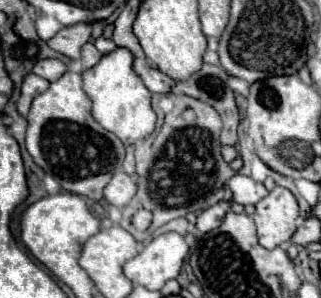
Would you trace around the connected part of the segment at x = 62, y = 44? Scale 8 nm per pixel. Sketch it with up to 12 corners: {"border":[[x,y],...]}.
{"border":[[74,24],[48,40],[68,58],[80,58],[90,40],[90,24]]}

